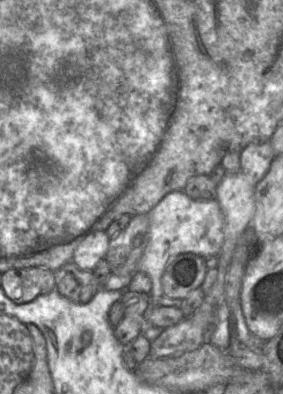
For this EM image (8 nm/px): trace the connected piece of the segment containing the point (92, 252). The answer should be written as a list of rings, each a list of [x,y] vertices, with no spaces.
[[[106,231],[89,233],[76,248],[72,262],[82,270],[94,271],[99,261],[106,257],[110,240]]]

